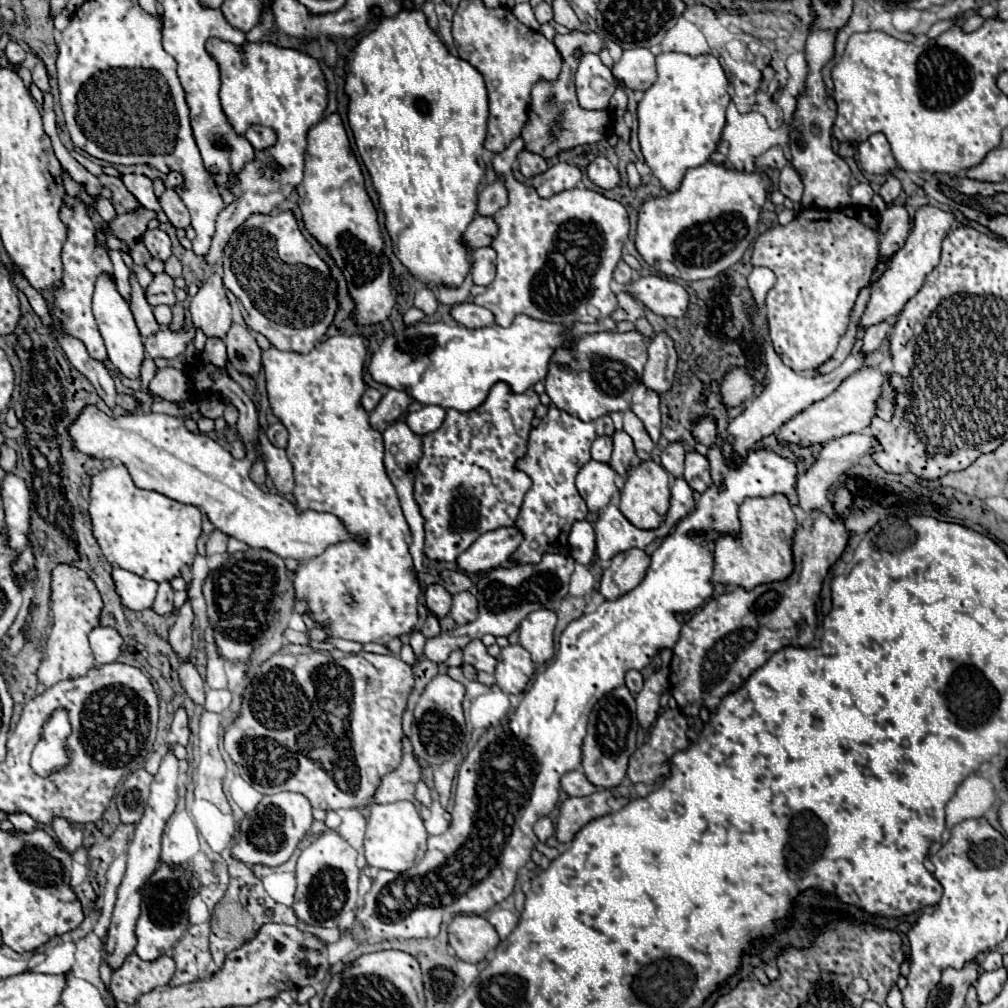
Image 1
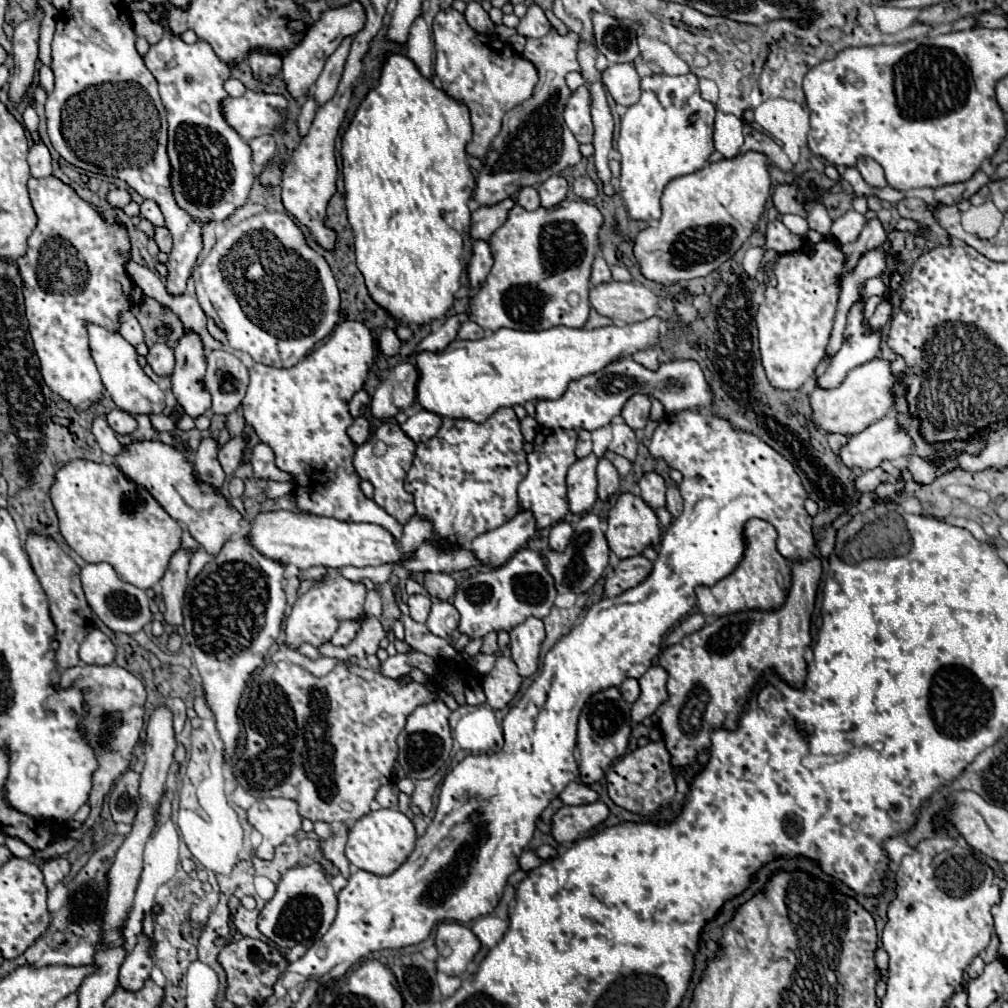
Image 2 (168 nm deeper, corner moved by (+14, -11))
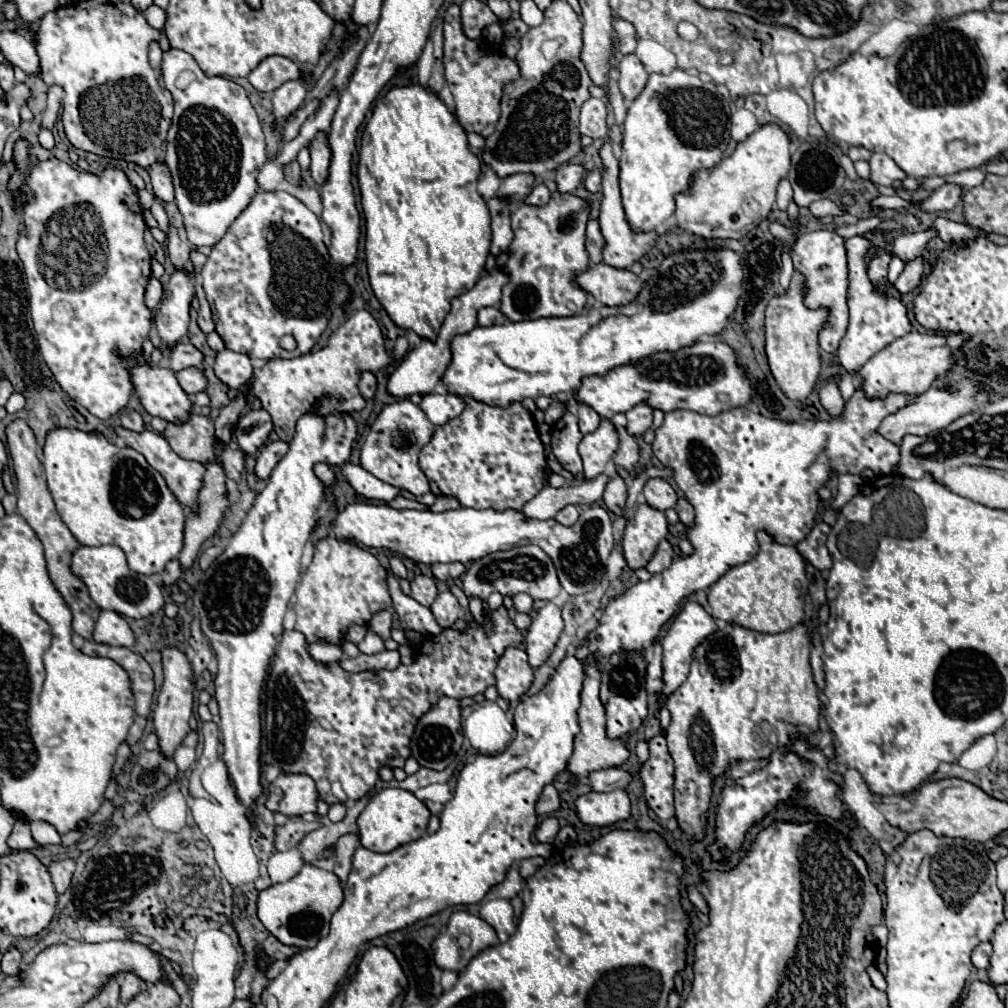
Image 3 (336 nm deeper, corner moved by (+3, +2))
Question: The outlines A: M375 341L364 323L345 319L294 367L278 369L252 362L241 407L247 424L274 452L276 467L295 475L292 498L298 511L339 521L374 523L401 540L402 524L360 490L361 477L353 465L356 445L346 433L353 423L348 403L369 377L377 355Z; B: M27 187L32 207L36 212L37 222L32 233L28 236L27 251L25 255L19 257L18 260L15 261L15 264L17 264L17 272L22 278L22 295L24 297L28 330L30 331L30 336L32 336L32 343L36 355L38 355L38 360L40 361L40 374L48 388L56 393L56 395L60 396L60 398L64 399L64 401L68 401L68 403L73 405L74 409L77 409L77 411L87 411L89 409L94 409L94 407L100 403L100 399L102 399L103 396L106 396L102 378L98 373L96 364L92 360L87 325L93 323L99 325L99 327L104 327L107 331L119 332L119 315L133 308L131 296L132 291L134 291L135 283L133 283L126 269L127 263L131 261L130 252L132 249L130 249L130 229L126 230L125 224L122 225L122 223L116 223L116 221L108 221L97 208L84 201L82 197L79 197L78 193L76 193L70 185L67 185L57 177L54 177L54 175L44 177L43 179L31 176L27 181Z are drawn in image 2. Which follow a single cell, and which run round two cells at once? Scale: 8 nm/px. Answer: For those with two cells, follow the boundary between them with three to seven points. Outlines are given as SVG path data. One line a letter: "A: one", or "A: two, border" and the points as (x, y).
A: one
B: one

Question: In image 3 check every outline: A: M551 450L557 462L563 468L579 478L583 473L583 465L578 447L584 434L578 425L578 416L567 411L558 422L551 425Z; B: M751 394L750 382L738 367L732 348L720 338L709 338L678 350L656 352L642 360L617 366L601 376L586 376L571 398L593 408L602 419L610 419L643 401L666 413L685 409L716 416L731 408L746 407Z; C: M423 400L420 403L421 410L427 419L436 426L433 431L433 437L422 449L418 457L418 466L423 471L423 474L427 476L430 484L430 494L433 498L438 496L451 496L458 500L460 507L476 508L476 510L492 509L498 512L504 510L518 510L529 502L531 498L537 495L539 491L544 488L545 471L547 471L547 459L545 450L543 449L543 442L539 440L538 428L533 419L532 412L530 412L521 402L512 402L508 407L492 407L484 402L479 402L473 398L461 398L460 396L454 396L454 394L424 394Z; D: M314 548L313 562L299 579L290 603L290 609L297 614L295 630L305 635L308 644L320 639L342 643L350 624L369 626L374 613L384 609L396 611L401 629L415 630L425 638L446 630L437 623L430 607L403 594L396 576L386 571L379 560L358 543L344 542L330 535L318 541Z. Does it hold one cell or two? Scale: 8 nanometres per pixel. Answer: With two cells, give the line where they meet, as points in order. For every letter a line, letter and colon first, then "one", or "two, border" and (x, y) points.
A: one
B: one
C: two, border (464, 399), (464, 407), (460, 413), (436, 427)
D: two, border (388, 572), (385, 580), (393, 609)

